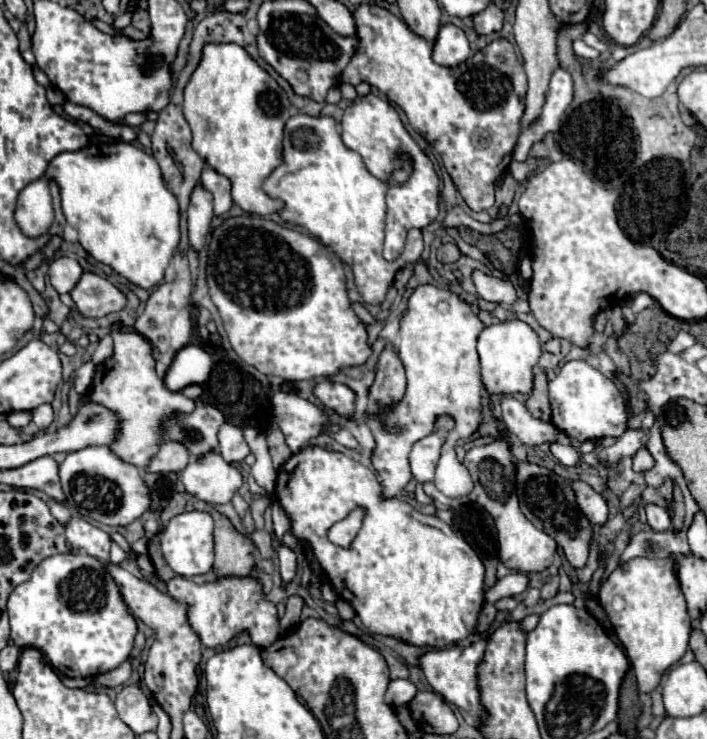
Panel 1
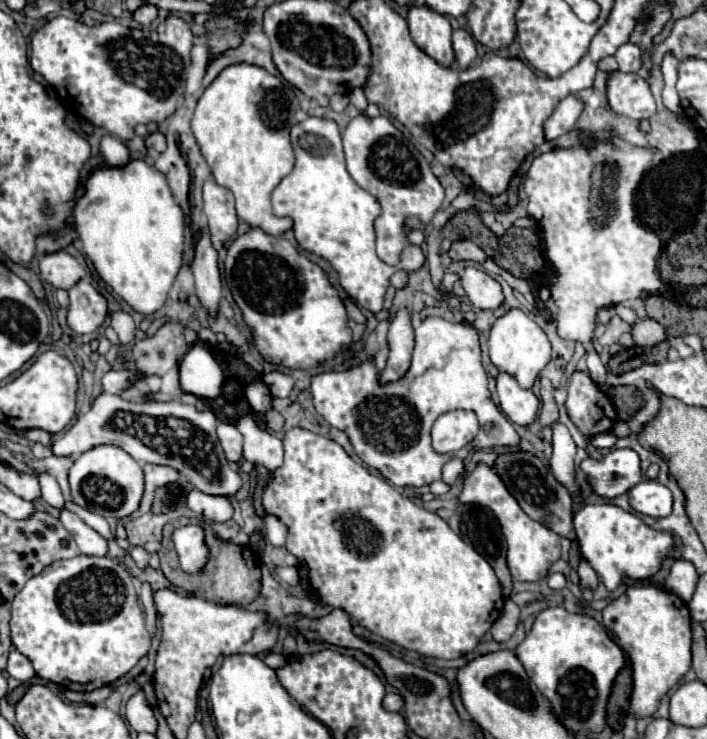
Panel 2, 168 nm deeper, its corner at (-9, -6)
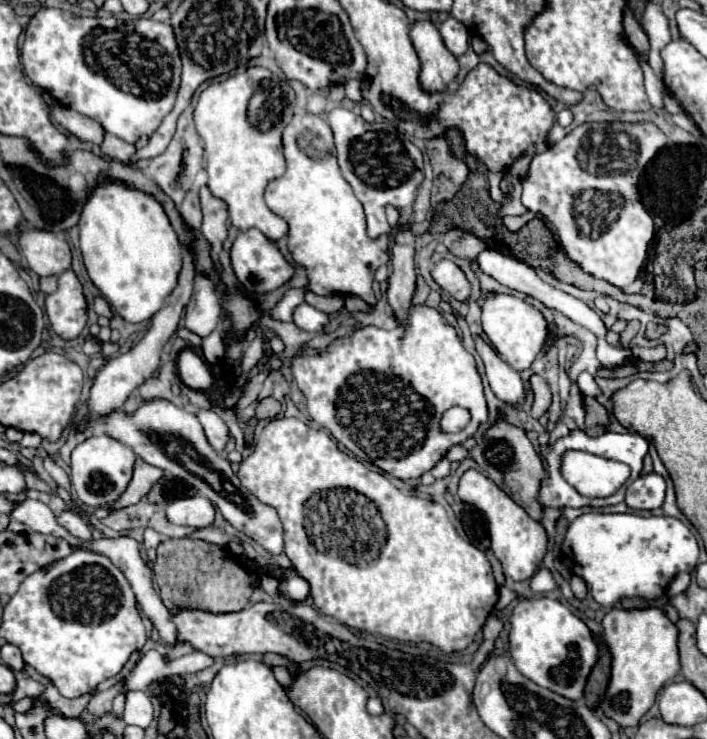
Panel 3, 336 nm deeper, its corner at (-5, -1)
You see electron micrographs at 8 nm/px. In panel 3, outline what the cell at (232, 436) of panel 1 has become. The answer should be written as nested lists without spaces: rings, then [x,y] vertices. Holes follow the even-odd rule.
[[[201,410],[201,412],[197,412],[197,418],[199,418],[199,422],[201,422],[203,430],[205,430],[205,436],[211,442],[211,446],[217,452],[223,452],[227,442],[229,442],[229,428],[221,420],[221,416],[215,414],[213,410]]]

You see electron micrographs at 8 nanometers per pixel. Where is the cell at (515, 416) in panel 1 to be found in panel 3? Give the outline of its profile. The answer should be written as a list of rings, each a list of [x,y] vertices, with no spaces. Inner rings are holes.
[[[475,338],[475,346],[477,346],[479,356],[483,358],[485,372],[487,372],[487,378],[489,378],[489,384],[491,384],[491,390],[495,392],[495,396],[505,404],[519,408],[527,396],[527,390],[523,386],[519,372],[515,372],[511,366],[507,366],[507,362],[503,362],[497,356],[497,352],[481,338]]]

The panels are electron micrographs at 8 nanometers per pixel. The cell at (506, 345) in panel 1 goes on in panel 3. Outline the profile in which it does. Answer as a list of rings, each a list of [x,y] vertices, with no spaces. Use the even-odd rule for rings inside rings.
[[[493,294],[487,296],[483,306],[483,332],[491,340],[491,346],[497,350],[497,354],[511,368],[521,372],[531,368],[533,360],[541,352],[547,338],[547,320],[541,316],[541,312],[537,312],[521,298],[507,294]]]

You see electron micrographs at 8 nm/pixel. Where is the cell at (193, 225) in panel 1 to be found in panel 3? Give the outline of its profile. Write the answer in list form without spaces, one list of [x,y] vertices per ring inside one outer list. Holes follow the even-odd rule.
[[[197,274],[191,300],[185,306],[185,326],[199,336],[207,336],[217,328],[221,314],[223,308],[215,282],[207,274]]]

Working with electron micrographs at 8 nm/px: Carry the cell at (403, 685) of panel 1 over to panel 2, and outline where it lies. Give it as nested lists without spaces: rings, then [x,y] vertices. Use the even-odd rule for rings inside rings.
[[[389,693],[389,695],[385,695],[385,699],[383,699],[383,707],[385,707],[387,711],[399,711],[399,709],[403,707],[403,697],[401,697],[399,693]]]

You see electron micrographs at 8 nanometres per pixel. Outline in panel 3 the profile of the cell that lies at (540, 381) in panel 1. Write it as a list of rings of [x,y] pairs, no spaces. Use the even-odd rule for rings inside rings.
[[[539,374],[531,376],[531,388],[533,388],[533,394],[535,394],[531,416],[541,418],[547,412],[547,408],[551,406],[551,392],[549,392],[547,382]]]

